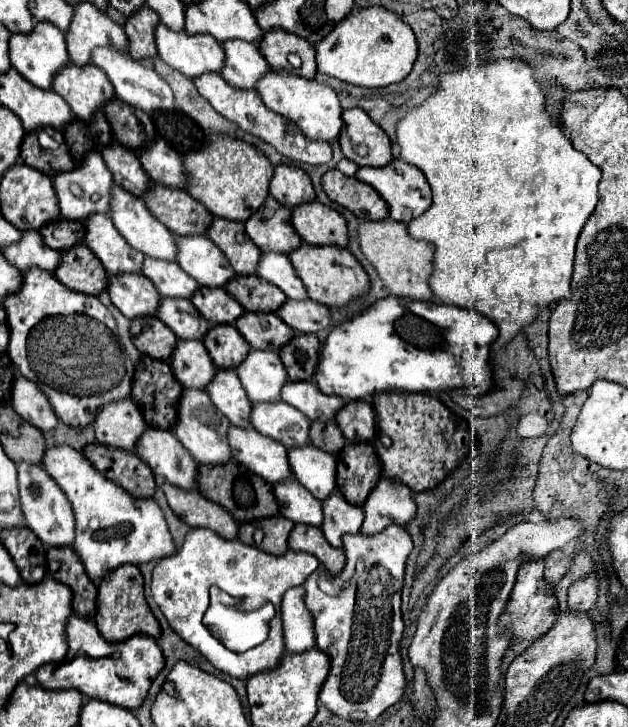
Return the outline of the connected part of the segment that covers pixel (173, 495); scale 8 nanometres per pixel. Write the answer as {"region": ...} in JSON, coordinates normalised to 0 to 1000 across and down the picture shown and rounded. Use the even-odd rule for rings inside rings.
{"region":[[[260,663],[260,677],[272,702],[304,726],[333,726],[358,743],[377,740],[381,724],[368,707],[361,707],[352,696],[342,696],[342,691],[330,691],[330,685],[323,685],[314,674],[291,677],[282,669]]]}

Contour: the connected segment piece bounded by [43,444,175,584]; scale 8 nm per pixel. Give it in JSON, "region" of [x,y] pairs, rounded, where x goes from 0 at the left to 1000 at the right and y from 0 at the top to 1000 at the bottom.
{"region":[[[91,611],[88,616],[75,616],[72,630],[68,630],[68,644],[75,646],[75,652],[94,666],[94,671],[107,680],[110,691],[116,693],[116,704],[119,704],[119,746],[116,754],[126,762],[139,792],[158,803],[164,795],[170,795],[183,781],[196,779],[196,776],[231,776],[240,770],[253,770],[263,765],[279,762],[279,748],[275,740],[269,735],[266,718],[260,713],[256,699],[250,696],[250,691],[244,685],[215,685],[209,680],[202,680],[199,674],[193,674],[186,666],[180,666],[177,660],[164,657],[164,652],[158,652],[145,635],[123,622],[113,613],[97,613]]]}

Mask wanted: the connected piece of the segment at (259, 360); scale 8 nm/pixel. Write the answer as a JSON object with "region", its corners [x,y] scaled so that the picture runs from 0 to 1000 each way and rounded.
{"region":[[[400,479],[393,498],[374,512],[400,553],[444,553],[447,536],[460,525],[444,487],[428,481]]]}

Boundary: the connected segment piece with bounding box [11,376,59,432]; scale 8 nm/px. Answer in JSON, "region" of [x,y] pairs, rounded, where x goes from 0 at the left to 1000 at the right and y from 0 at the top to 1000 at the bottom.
{"region":[[[37,517],[24,523],[21,542],[18,542],[18,558],[40,580],[46,580],[65,594],[84,594],[94,583],[75,547],[68,547],[59,531],[53,525],[43,525]]]}

